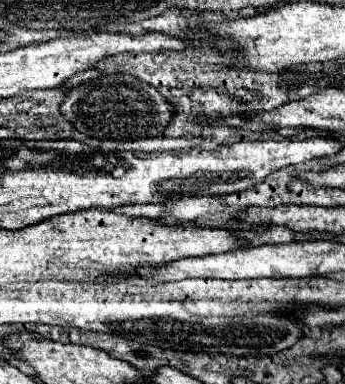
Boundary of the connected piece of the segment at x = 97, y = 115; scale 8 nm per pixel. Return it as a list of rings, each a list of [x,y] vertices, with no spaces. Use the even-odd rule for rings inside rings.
[[[98,75],[84,79],[70,93],[64,95],[60,113],[80,133],[92,139],[112,141],[136,141],[146,137],[158,137],[170,125],[176,109],[164,99],[164,95],[132,75]]]

